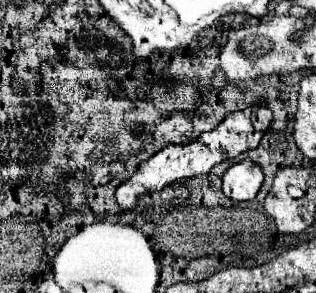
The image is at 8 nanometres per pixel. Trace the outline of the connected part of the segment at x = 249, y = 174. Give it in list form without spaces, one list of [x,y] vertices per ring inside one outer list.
[[[245,159],[231,165],[223,175],[223,193],[233,201],[251,201],[263,185],[263,171],[257,163]]]

